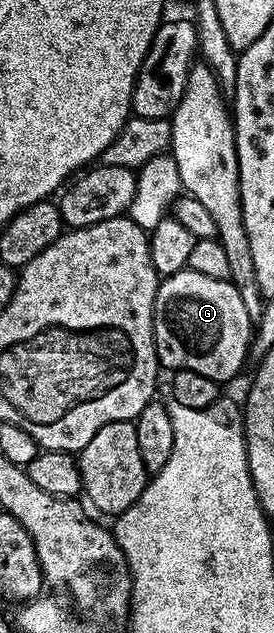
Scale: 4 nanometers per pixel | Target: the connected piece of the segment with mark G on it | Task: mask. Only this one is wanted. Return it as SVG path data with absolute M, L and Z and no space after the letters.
M186 267L158 284L153 304L153 342L158 362L169 371L199 371L207 379L226 383L244 367L254 333L255 325L249 321L239 291L230 280L210 279Z

